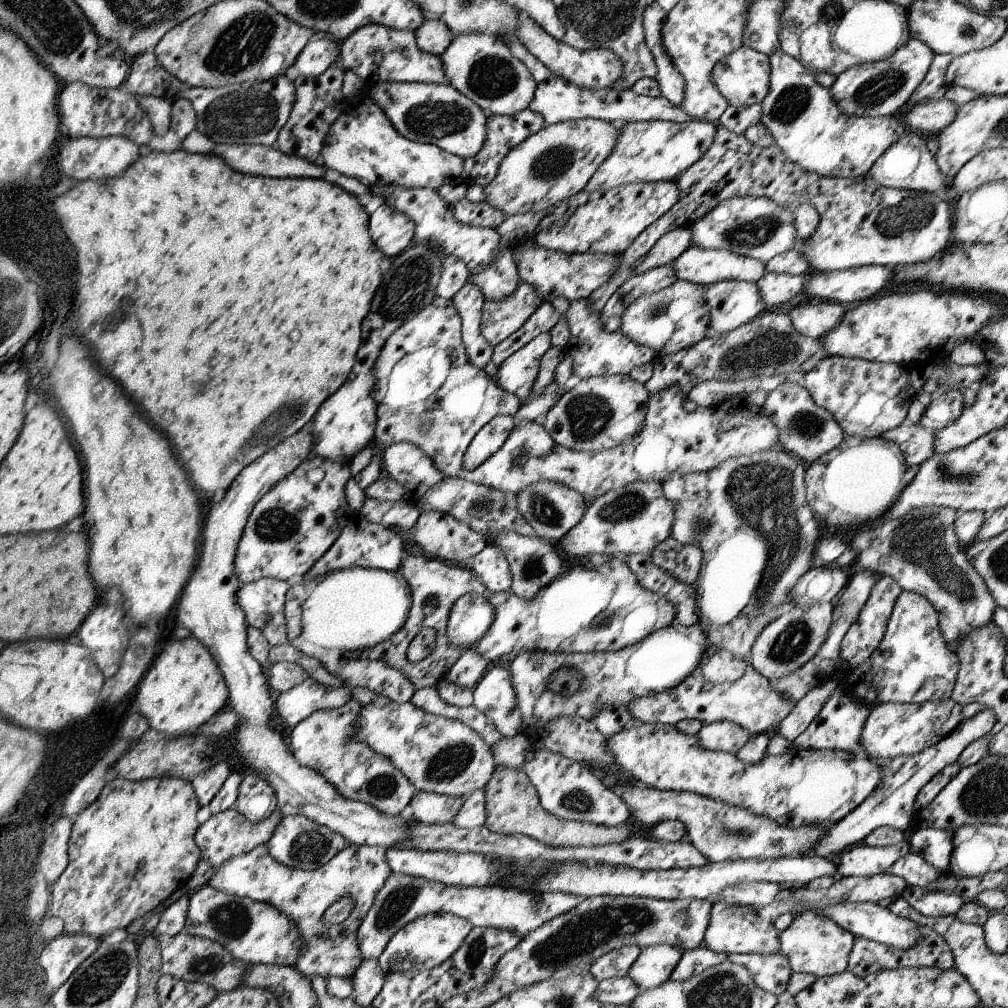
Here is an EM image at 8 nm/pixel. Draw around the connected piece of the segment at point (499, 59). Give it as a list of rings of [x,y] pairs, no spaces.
[[[456,34],[440,57],[447,83],[493,115],[523,113],[535,99],[538,84],[526,64],[512,55],[510,47],[494,34]]]

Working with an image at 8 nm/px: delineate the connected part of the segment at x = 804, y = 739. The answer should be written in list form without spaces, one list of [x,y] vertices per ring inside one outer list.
[[[837,687],[820,710],[819,714],[810,722],[808,729],[793,743],[794,747],[802,750],[835,750],[841,749],[847,752],[865,754],[860,746],[860,732],[864,728],[864,722],[873,709],[872,704],[856,702],[853,697],[843,697],[841,687]]]

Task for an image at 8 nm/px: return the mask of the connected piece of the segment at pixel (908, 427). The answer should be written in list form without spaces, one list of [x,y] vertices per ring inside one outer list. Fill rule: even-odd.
[[[906,422],[897,428],[888,430],[881,435],[881,438],[892,440],[900,446],[908,466],[919,466],[933,456],[936,450],[934,446],[936,435],[936,432],[928,432],[928,428],[924,426]]]

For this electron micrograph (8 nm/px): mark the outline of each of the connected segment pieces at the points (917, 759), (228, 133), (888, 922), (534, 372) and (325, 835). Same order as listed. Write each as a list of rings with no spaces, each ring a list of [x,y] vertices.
[[[988,708],[976,713],[972,718],[962,718],[962,722],[948,732],[946,738],[936,742],[935,746],[930,746],[922,752],[911,756],[900,756],[892,760],[877,760],[878,766],[882,768],[882,782],[880,786],[868,796],[867,800],[862,802],[858,808],[852,810],[840,822],[834,824],[828,832],[820,838],[816,844],[814,854],[821,858],[836,858],[840,853],[863,843],[864,838],[874,832],[876,828],[890,826],[906,833],[911,827],[913,816],[915,814],[914,802],[920,790],[932,778],[941,772],[946,766],[957,763],[958,758],[964,752],[968,744],[986,736],[992,727],[997,724],[997,719]]]
[[[283,75],[272,80],[248,80],[219,88],[188,87],[180,97],[188,100],[195,109],[196,129],[214,143],[273,147],[280,130],[290,118],[295,102],[295,85]]]
[[[842,902],[824,910],[817,910],[817,914],[824,914],[828,918],[832,918],[842,929],[848,930],[855,938],[862,936],[868,940],[896,948],[900,952],[906,952],[910,948],[914,948],[922,939],[920,925],[908,918],[901,918],[888,911],[884,903],[874,902]]]
[[[550,332],[536,336],[498,366],[493,378],[496,384],[506,392],[518,396],[520,403],[524,402],[537,379],[540,361],[551,347]]]
[[[287,815],[275,830],[275,835],[266,845],[271,856],[291,869],[315,870],[327,865],[339,853],[347,849],[347,840],[342,835],[321,826],[306,816]]]

